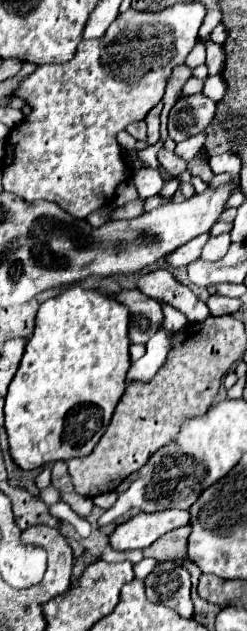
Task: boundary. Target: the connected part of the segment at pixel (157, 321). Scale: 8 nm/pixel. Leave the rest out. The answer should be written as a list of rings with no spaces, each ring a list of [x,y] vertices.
[[[137,288],[121,290],[115,294],[115,300],[127,306],[131,320],[129,320],[129,340],[133,344],[147,344],[147,340],[161,328],[163,312],[161,304]]]

